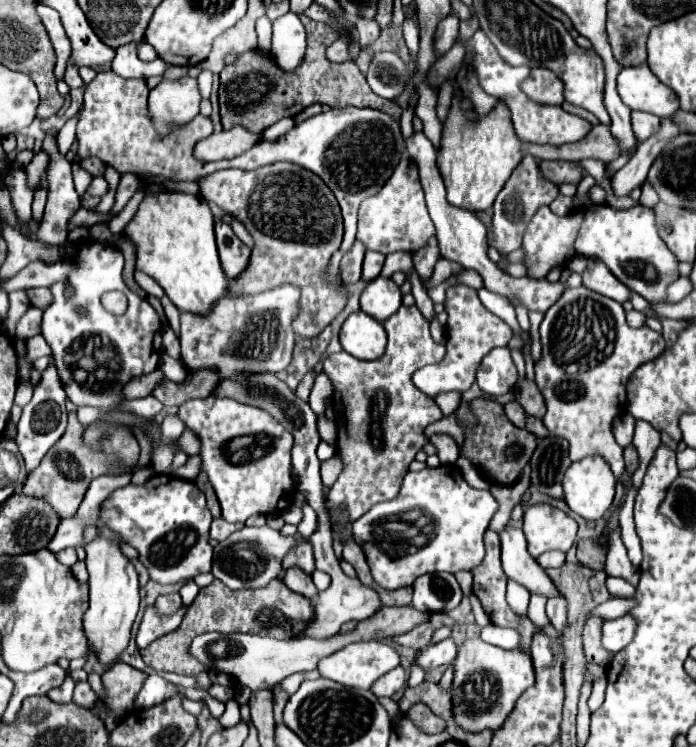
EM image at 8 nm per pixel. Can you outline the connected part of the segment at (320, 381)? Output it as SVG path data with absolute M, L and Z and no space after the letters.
M322 372L322 374L316 376L314 388L312 388L312 392L310 392L310 408L312 408L318 416L322 416L324 410L326 410L326 406L328 406L330 396L332 396L332 384L330 384L328 376Z

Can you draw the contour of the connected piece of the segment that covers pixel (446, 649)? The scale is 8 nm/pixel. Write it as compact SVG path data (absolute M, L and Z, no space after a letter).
M446 638L438 644L430 644L426 650L422 650L416 658L416 664L428 672L442 664L452 664L456 658L456 642L452 638Z

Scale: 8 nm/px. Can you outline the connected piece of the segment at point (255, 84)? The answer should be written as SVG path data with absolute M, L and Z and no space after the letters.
M304 18L306 34L308 34L308 46L306 54L300 62L300 66L292 72L282 70L276 60L270 54L264 54L262 50L248 50L236 58L232 66L226 66L220 72L220 118L224 130L230 130L234 126L242 126L248 132L260 134L274 122L278 122L284 116L296 116L310 104L326 104L330 108L342 108L342 106L368 106L376 108L380 112L392 114L400 122L402 108L396 102L384 100L376 96L370 86L366 84L366 78L362 78L362 72L356 64L334 64L326 58L326 48L334 42L334 32L322 22L312 22L310 18Z

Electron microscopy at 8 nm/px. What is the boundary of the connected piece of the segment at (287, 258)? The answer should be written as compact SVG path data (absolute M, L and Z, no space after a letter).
M274 162L256 170L220 170L210 176L204 176L200 180L200 192L206 200L218 204L222 210L240 220L256 242L250 266L238 280L230 284L230 294L258 294L276 288L284 282L300 286L300 314L294 322L294 332L304 340L316 338L336 318L336 314L344 308L346 302L346 296L342 296L338 288L330 288L322 278L322 270L326 268L330 256L334 254L334 250L340 248L342 242L342 214L330 188L322 182L320 176L298 164Z

